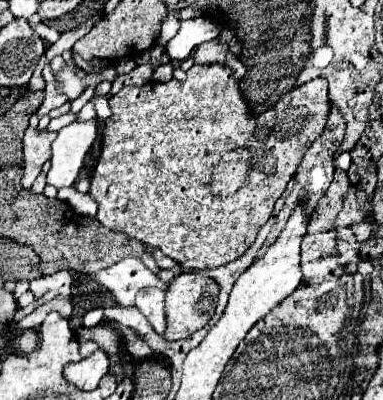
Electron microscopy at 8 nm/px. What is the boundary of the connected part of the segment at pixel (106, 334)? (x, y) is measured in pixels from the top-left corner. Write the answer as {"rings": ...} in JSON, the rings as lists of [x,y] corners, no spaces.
{"rings":[[[99,323],[95,327],[81,327],[81,329],[77,329],[77,339],[79,341],[95,341],[99,345],[99,349],[109,355],[109,361],[111,361],[109,373],[115,375],[117,381],[123,379],[123,367],[121,367],[121,359],[119,359],[121,339],[113,327],[109,327],[107,323]]]}

